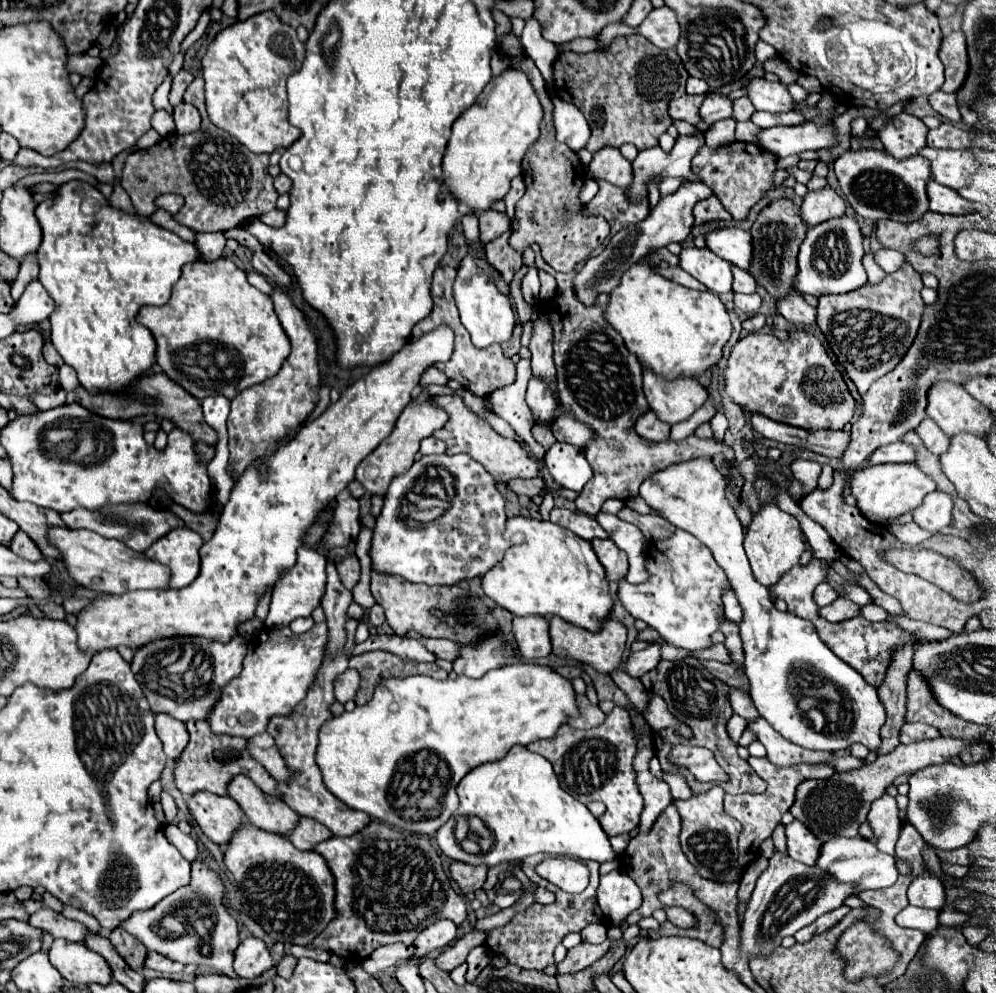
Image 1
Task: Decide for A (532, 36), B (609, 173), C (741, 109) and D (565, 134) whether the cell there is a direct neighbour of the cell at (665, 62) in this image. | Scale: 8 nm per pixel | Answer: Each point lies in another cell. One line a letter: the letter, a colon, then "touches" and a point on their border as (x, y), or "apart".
A: touches (552, 68)
B: touches (604, 146)
C: apart
D: touches (581, 112)

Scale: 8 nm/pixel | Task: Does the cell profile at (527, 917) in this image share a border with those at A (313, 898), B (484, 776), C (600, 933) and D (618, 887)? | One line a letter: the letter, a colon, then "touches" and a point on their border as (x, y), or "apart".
A: apart
B: touches (533, 855)
C: touches (592, 923)
D: touches (598, 903)

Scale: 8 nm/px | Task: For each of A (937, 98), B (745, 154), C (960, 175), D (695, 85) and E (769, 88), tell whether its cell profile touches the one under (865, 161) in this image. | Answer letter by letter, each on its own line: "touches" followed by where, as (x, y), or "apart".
A: apart
B: apart
C: touches (929, 164)
D: apart
E: apart

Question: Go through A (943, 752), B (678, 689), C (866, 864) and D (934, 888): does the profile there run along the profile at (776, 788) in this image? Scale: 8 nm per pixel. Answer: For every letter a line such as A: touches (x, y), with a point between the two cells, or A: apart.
A: touches (802, 782)
B: touches (757, 775)
C: apart
D: apart

